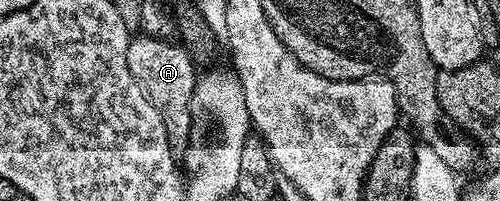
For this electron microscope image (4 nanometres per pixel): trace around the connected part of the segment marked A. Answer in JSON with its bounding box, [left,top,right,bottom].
[127,36,197,148]

